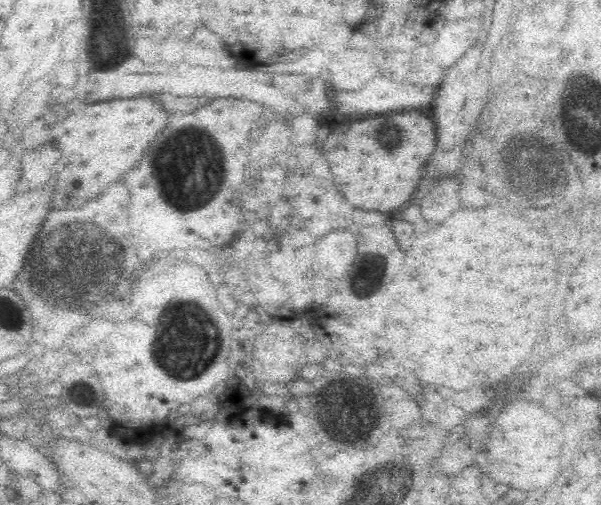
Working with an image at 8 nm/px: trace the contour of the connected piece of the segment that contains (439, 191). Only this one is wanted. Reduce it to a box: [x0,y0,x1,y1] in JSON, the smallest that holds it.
[419,177,461,222]

